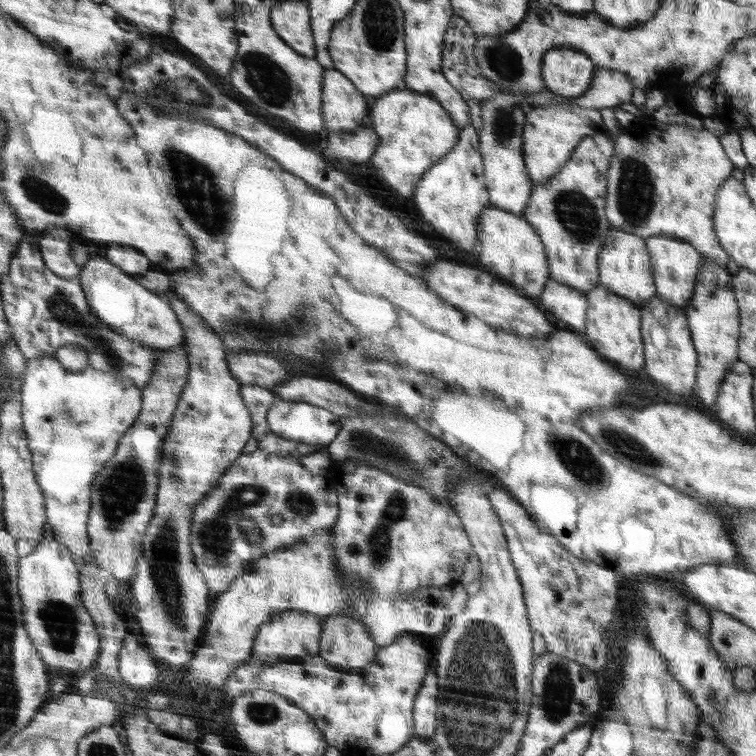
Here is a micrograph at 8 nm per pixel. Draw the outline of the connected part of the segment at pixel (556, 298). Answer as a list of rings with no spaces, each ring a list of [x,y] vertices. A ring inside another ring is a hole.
[[[551,277],[540,295],[540,304],[542,311],[550,313],[559,322],[564,322],[568,328],[580,330],[584,334],[589,310],[588,294]]]

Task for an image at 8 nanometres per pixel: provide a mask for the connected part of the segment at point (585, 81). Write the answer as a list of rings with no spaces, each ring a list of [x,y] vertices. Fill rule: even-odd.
[[[558,48],[546,51],[542,77],[546,89],[561,97],[576,98],[593,86],[596,64],[580,50]]]

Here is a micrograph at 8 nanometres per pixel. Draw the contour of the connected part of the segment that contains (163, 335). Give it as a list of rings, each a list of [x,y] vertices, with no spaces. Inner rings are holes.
[[[98,254],[94,258],[91,257],[80,277],[96,316],[100,316],[108,326],[112,326],[116,334],[128,336],[152,350],[164,351],[185,341],[184,326],[173,305],[158,292],[147,289],[131,273],[114,264],[108,256]]]

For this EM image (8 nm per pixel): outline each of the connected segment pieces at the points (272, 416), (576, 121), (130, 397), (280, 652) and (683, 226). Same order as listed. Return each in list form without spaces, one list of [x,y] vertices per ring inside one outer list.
[[[276,400],[267,415],[270,431],[284,439],[325,448],[337,438],[341,418],[309,402]]]
[[[556,102],[554,105],[540,105],[526,110],[525,117],[522,152],[526,171],[533,184],[545,184],[550,177],[558,174],[582,139],[594,134],[608,134],[598,109],[582,108],[572,103],[566,105]]]
[[[57,354],[30,359],[23,378],[25,428],[35,459],[38,481],[46,493],[51,536],[71,548],[80,570],[94,559],[89,535],[93,511],[93,489],[102,470],[118,455],[122,439],[139,420],[144,407],[144,391],[130,377],[114,375],[94,367],[75,373],[66,368]]]
[[[296,610],[284,611],[273,615],[261,625],[257,638],[254,639],[252,656],[269,663],[291,663],[302,656],[312,657],[318,652],[320,640],[320,622],[318,616]]]
[[[647,116],[650,120],[645,130],[642,120],[636,126],[630,125],[614,138],[614,164],[610,164],[610,204],[605,204],[606,216],[614,229],[624,229],[648,240],[656,235],[670,235],[688,241],[706,259],[728,266],[729,254],[721,246],[714,232],[714,207],[721,186],[730,178],[735,166],[728,158],[719,137],[709,131],[686,127],[686,125],[666,125]]]

